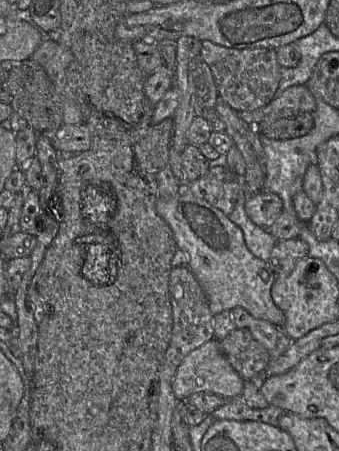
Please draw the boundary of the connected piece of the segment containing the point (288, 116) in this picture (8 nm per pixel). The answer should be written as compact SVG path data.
M282 109L265 116L255 129L268 138L286 140L307 135L313 127L312 113Z

